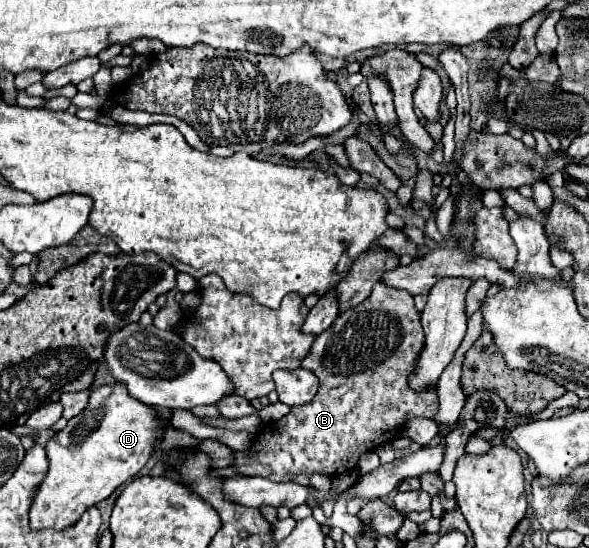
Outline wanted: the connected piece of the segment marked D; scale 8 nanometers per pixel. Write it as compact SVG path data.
M123 382L93 390L87 408L47 442L49 472L29 512L31 528L63 530L75 524L83 510L109 498L147 464L155 442L163 440L165 428L159 422L159 412L129 396Z

